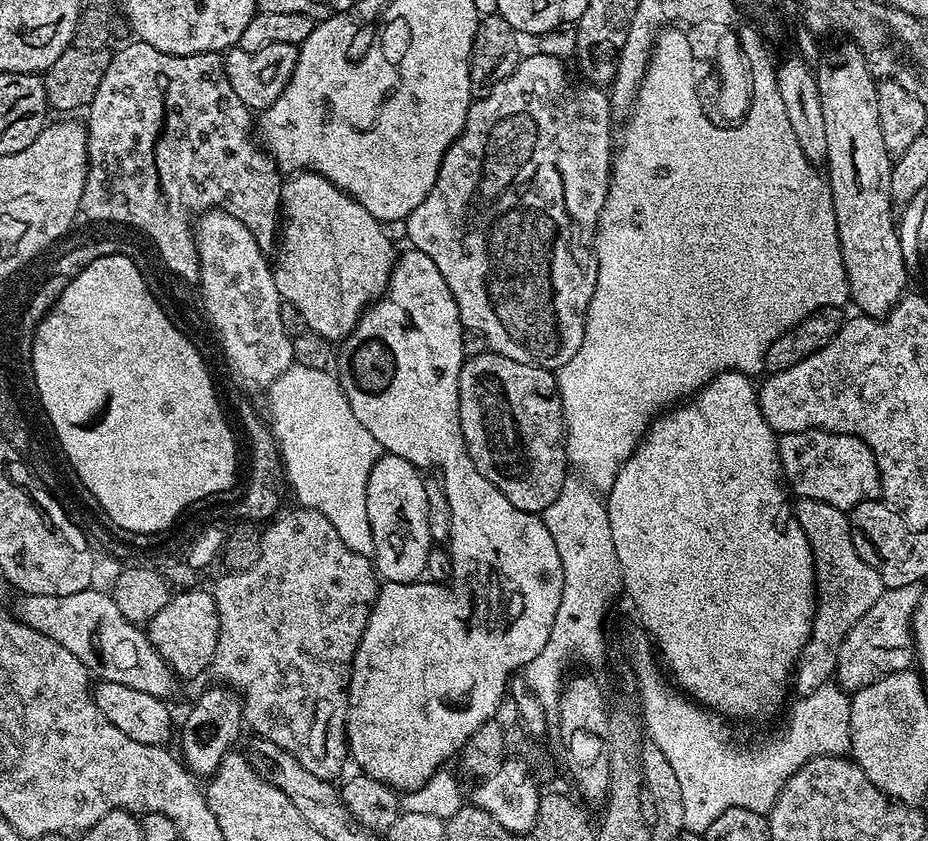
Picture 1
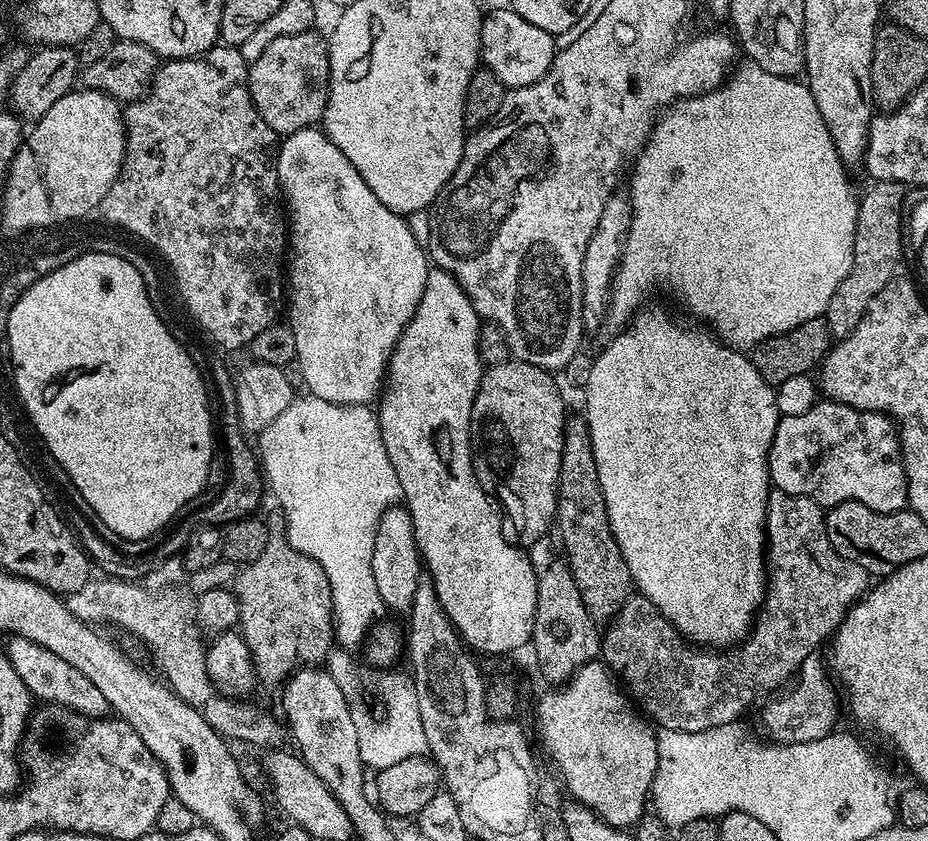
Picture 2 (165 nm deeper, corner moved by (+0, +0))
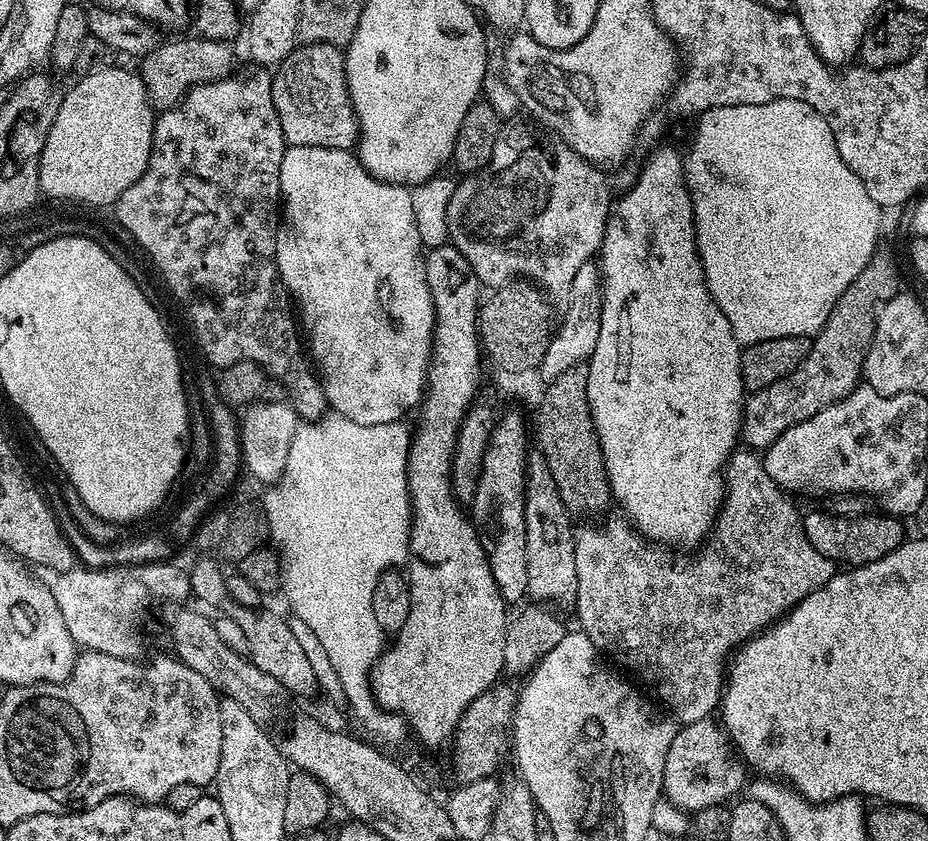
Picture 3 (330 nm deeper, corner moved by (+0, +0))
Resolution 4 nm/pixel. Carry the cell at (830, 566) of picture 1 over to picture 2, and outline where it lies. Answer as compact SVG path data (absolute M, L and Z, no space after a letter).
M779 490L769 491L766 522L764 523L764 535L766 537L766 591L764 593L764 602L758 613L758 619L754 625L754 630L749 632L741 643L727 649L727 651L709 650L703 646L697 646L685 640L682 633L680 633L654 606L654 602L650 602L646 597L639 594L629 596L628 599L625 600L623 606L616 612L616 615L613 616L611 620L607 621L600 641L600 656L604 664L606 664L622 681L623 687L630 693L631 699L635 701L656 724L657 722L660 723L659 727L661 729L669 728L675 732L697 732L698 730L717 728L723 724L737 723L737 721L741 719L739 716L742 715L755 700L761 699L760 701L763 701L765 698L771 697L777 690L783 689L785 685L799 673L802 662L806 662L806 658L809 654L817 651L817 649L821 647L819 644L822 643L823 640L825 643L825 641L831 637L832 633L836 631L836 627L846 618L848 611L862 599L864 593L867 592L870 587L870 574L865 568L858 566L858 562L850 562L850 558L842 558L842 554L838 554L838 550L834 550L834 546L830 542L828 531L826 530L824 513L825 509L821 507L821 505L815 504L814 501L805 496L786 494Z

